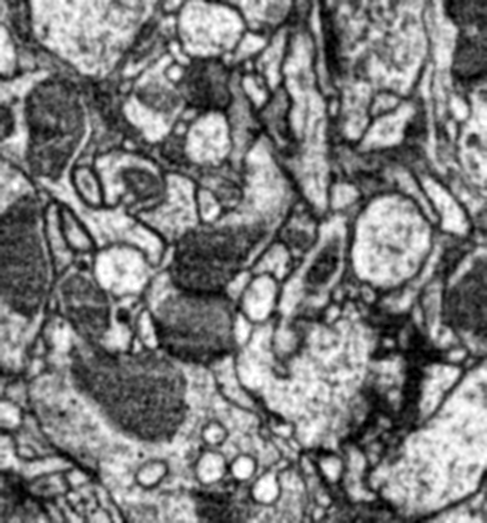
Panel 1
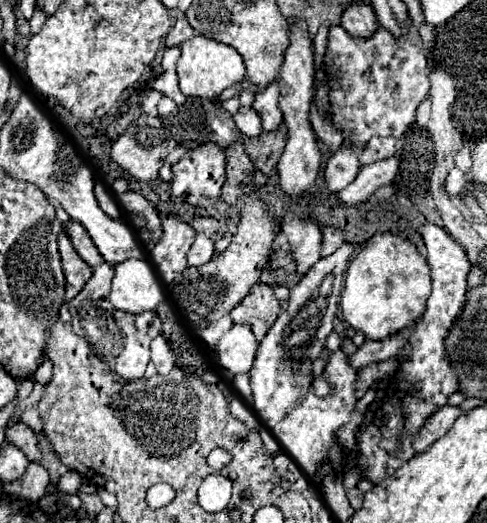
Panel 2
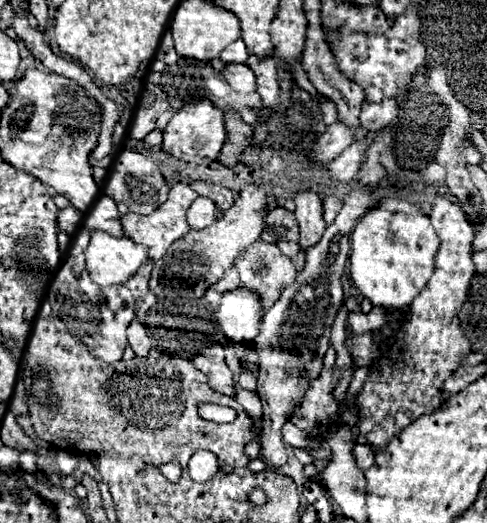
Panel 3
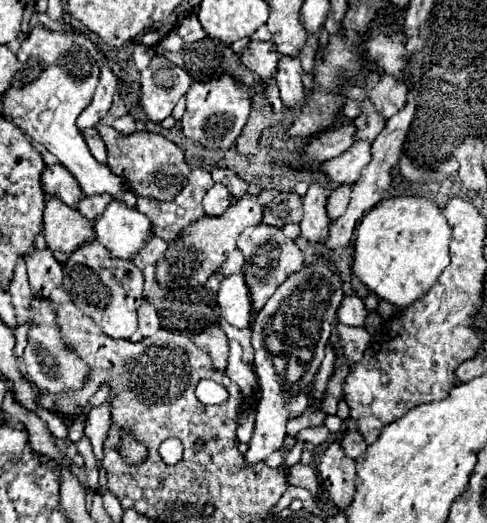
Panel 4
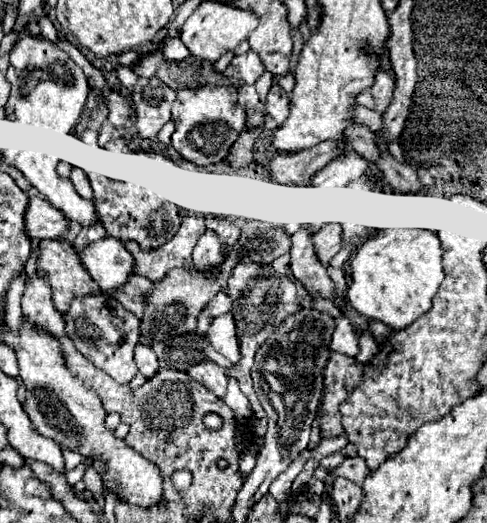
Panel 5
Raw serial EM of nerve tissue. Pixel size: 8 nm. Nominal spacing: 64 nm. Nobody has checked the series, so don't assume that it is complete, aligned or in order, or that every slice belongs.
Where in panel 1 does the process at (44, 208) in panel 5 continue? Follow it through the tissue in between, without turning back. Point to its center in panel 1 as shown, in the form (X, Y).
(75, 235)

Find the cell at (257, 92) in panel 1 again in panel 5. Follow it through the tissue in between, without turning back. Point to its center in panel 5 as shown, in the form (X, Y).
(245, 70)

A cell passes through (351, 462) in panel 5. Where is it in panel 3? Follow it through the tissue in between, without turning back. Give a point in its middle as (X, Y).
(364, 457)

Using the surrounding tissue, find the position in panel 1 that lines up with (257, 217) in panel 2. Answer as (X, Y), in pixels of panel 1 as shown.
(262, 178)

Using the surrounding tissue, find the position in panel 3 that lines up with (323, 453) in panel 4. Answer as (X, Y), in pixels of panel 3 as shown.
(329, 467)

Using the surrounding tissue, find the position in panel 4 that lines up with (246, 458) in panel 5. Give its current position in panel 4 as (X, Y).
(238, 431)

